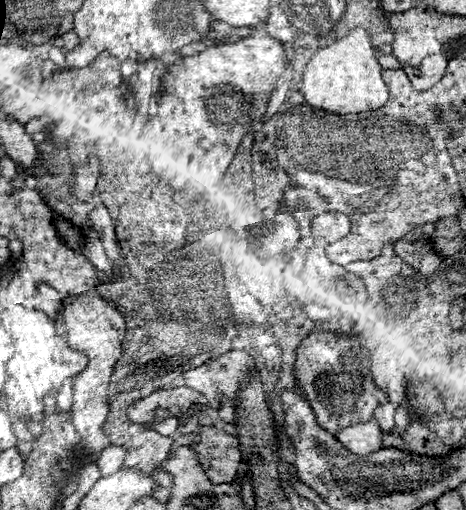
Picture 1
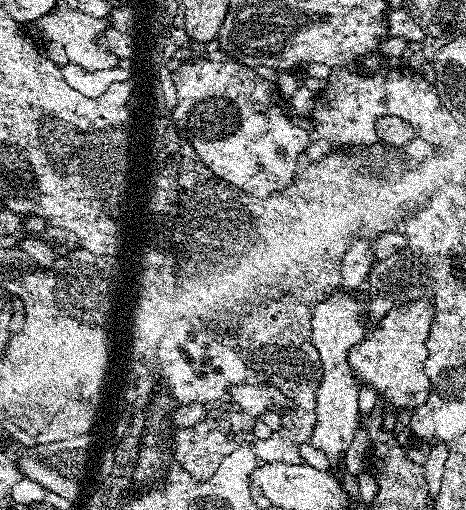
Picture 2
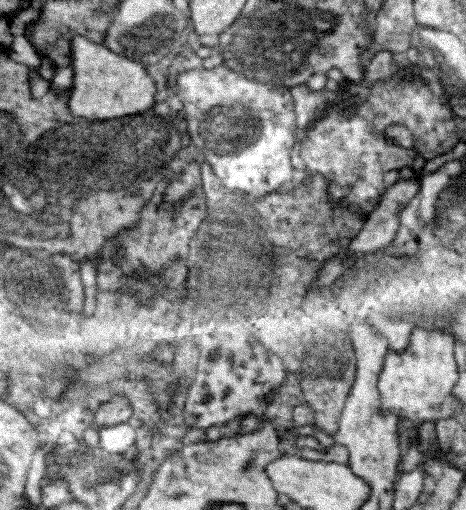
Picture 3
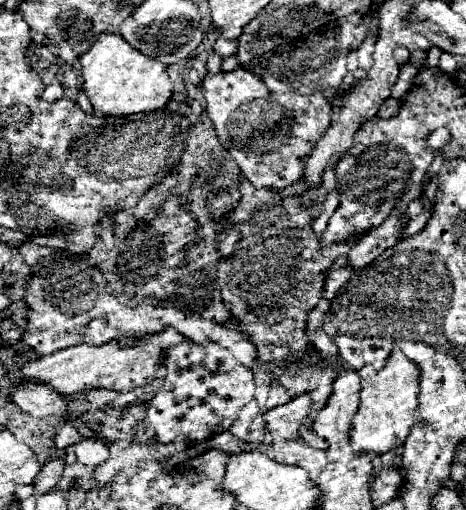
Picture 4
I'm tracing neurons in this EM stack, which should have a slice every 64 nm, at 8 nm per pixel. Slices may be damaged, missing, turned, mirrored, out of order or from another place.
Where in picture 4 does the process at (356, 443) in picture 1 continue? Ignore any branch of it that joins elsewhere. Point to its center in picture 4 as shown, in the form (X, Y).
(90, 452)

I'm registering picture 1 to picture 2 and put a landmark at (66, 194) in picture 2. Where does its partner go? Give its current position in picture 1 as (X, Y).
(413, 204)

